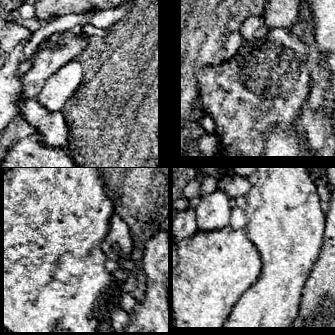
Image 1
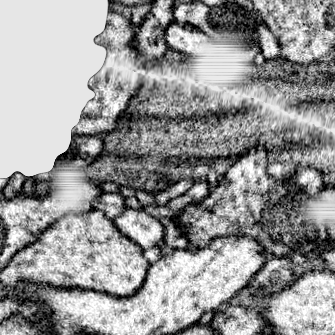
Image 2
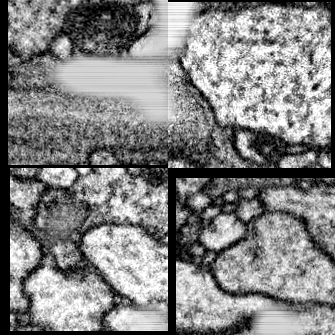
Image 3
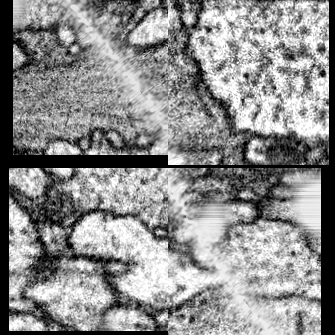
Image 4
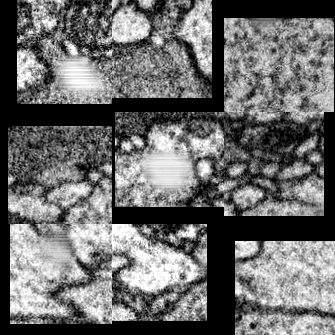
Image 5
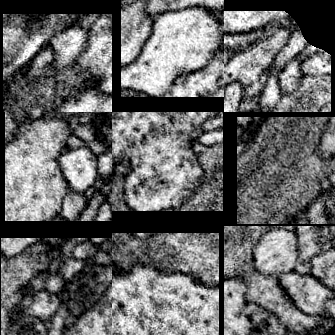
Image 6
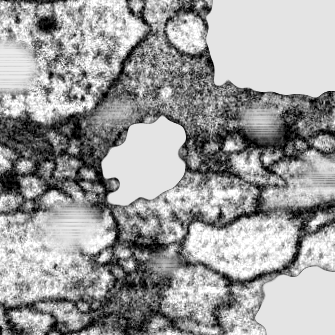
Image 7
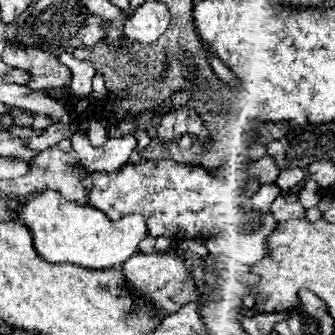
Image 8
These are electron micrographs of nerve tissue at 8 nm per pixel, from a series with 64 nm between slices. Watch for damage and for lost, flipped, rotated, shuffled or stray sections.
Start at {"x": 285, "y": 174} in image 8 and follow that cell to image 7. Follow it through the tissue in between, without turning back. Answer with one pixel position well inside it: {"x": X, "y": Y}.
{"x": 25, "y": 166}

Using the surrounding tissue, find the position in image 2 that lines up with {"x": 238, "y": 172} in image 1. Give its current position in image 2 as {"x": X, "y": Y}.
{"x": 194, "y": 237}

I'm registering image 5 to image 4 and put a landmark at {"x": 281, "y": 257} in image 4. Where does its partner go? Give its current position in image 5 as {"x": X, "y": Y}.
{"x": 301, "y": 266}

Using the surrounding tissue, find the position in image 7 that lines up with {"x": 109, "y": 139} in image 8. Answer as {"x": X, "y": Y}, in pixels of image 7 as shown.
{"x": 226, "y": 147}

